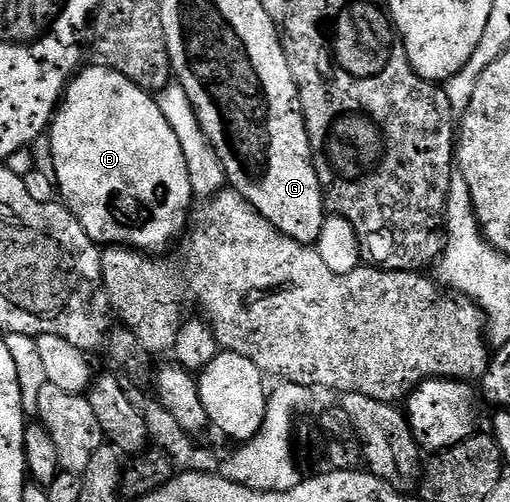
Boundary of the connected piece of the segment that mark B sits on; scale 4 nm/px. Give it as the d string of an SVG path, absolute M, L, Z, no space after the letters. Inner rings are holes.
M85 65L78 70L77 74L70 79L69 86L65 88L64 96L59 104L60 110L54 114L48 136L53 146L56 190L63 200L64 206L68 207L73 216L81 222L83 229L93 238L94 243L98 245L120 245L136 249L142 253L157 253L160 252L157 251L160 247L165 247L168 243L175 242L174 244L176 244L186 234L191 223L195 196L191 185L191 177L187 173L187 161L183 157L179 137L175 137L175 129L171 129L171 125L167 125L167 117L163 117L158 100L144 87L135 85L127 77L120 75L118 71L114 71L105 65L100 66L88 67L88 65Z

